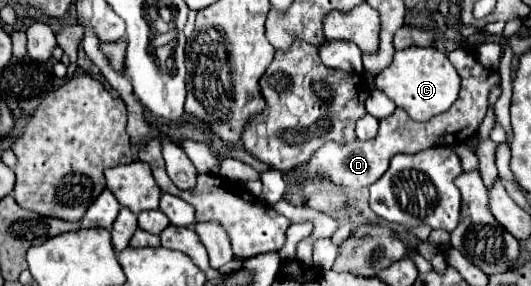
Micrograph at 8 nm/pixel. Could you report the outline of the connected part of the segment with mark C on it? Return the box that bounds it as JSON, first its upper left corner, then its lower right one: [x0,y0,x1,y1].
[375,47,461,121]

